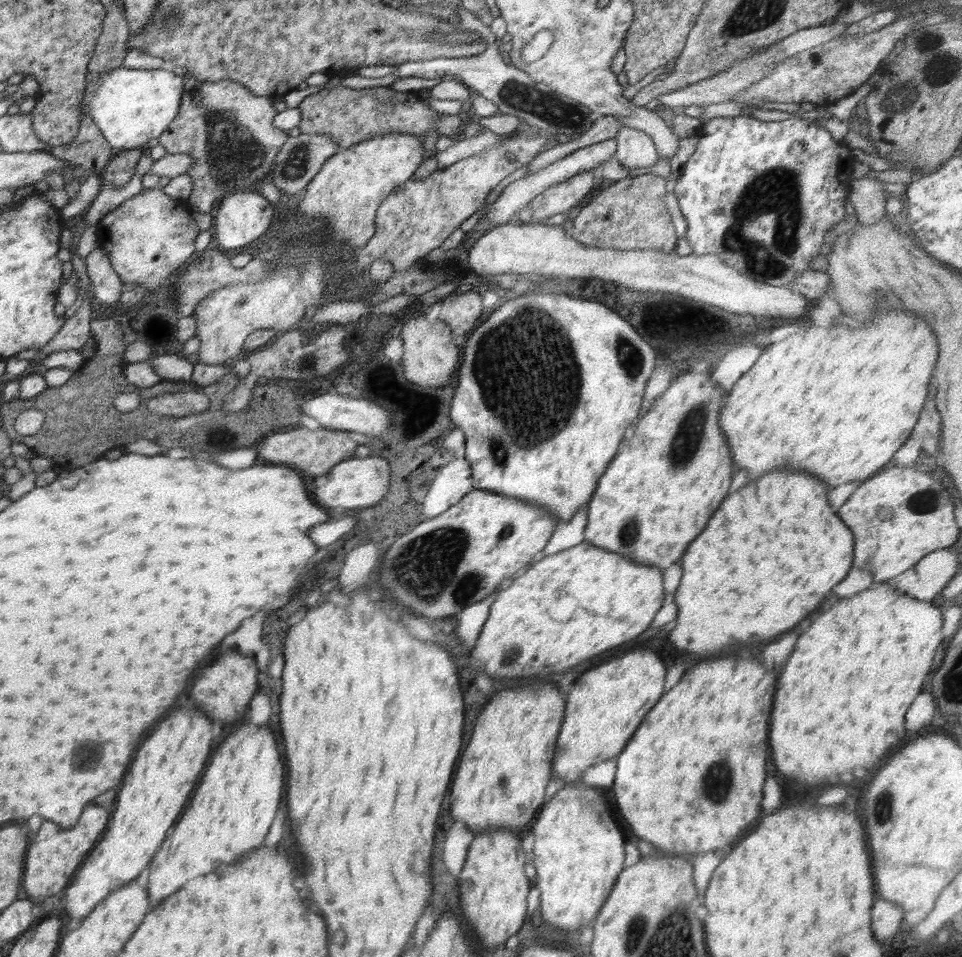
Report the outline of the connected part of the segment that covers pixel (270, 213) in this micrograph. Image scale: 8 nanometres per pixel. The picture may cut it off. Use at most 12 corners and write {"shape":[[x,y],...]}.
{"shape":[[256,191],[221,199],[214,219],[222,251],[246,246],[272,225]]}

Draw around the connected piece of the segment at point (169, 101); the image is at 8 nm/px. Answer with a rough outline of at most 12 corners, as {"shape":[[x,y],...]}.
{"shape":[[170,66],[88,72],[81,118],[108,144],[143,148],[176,118]]}

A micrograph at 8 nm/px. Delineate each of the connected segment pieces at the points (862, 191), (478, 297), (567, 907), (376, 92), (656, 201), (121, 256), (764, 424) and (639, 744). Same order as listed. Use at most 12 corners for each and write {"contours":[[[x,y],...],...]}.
{"contours":[[[852,179],[847,200],[863,226],[876,225],[887,196],[876,179]],[[482,291],[450,293],[439,319],[462,336],[485,317]],[[564,786],[531,829],[544,924],[586,929],[624,870],[599,788]],[[333,87],[298,108],[300,132],[341,149],[389,132],[452,139],[458,115],[418,92]],[[664,177],[605,188],[572,222],[592,248],[675,252]],[[143,189],[96,225],[128,282],[165,288],[197,256],[192,208]],[[893,307],[798,325],[718,417],[735,472],[891,464],[939,350]],[[700,662],[616,757],[656,853],[760,816],[780,672]]]}

